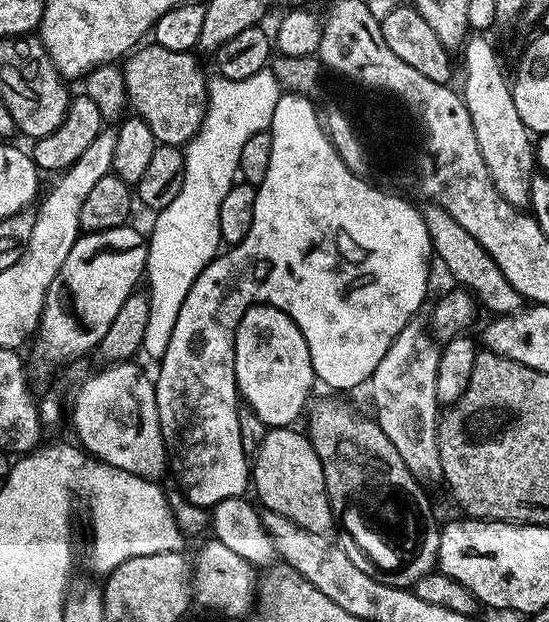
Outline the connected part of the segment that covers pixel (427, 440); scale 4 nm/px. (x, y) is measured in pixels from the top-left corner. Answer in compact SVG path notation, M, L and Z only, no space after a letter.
M415 316L407 326L392 340L388 352L384 352L384 360L376 364L376 372L372 372L368 383L370 398L374 401L373 413L376 415L378 427L392 440L392 448L400 452L400 460L411 470L419 480L438 478L442 472L440 456L438 455L438 419L440 403L436 396L436 368L440 364L440 346L428 329L425 317Z

